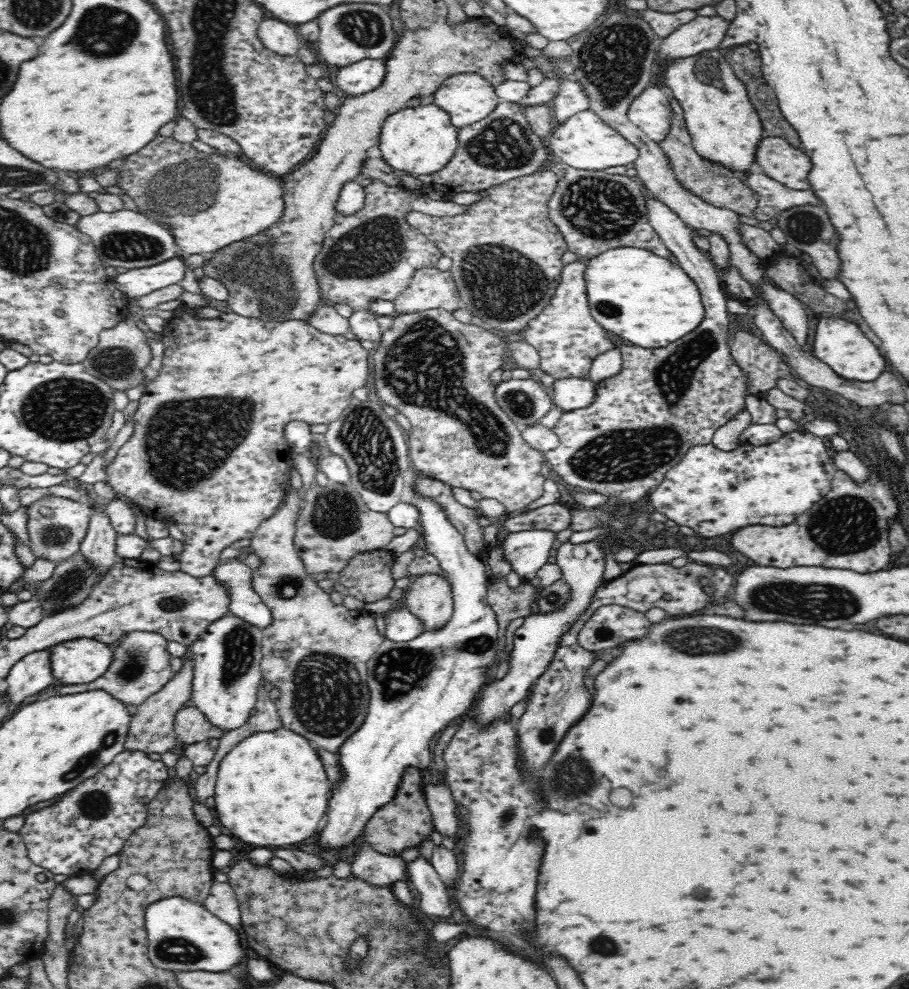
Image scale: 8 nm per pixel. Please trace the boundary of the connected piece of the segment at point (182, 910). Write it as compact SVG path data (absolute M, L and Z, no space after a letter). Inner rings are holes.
M171 896L149 904L145 910L145 929L148 941L148 957L151 963L158 968L170 971L225 972L238 962L248 958L248 949L243 949L240 943L240 934L232 925L214 916L200 903L190 901L181 896Z

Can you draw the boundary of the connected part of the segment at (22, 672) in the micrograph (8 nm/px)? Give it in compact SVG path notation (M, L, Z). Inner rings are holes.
M44 649L27 654L12 666L10 674L7 674L2 683L12 712L29 696L36 697L38 692L42 692L54 682L50 664L50 649Z

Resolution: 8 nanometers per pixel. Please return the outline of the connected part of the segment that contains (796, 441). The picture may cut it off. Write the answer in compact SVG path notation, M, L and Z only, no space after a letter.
M800 429L782 436L776 442L752 445L740 442L735 449L723 451L710 443L692 447L674 468L670 468L664 480L649 492L648 500L656 512L674 520L679 526L688 526L706 538L734 532L752 524L784 526L794 522L812 504L822 500L830 492L832 478L838 471L822 438Z

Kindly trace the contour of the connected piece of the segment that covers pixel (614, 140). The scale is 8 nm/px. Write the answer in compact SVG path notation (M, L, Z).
M588 109L570 116L564 124L556 126L549 141L552 152L568 166L587 171L604 170L612 166L626 166L635 162L639 152L636 146L608 126L594 111Z

